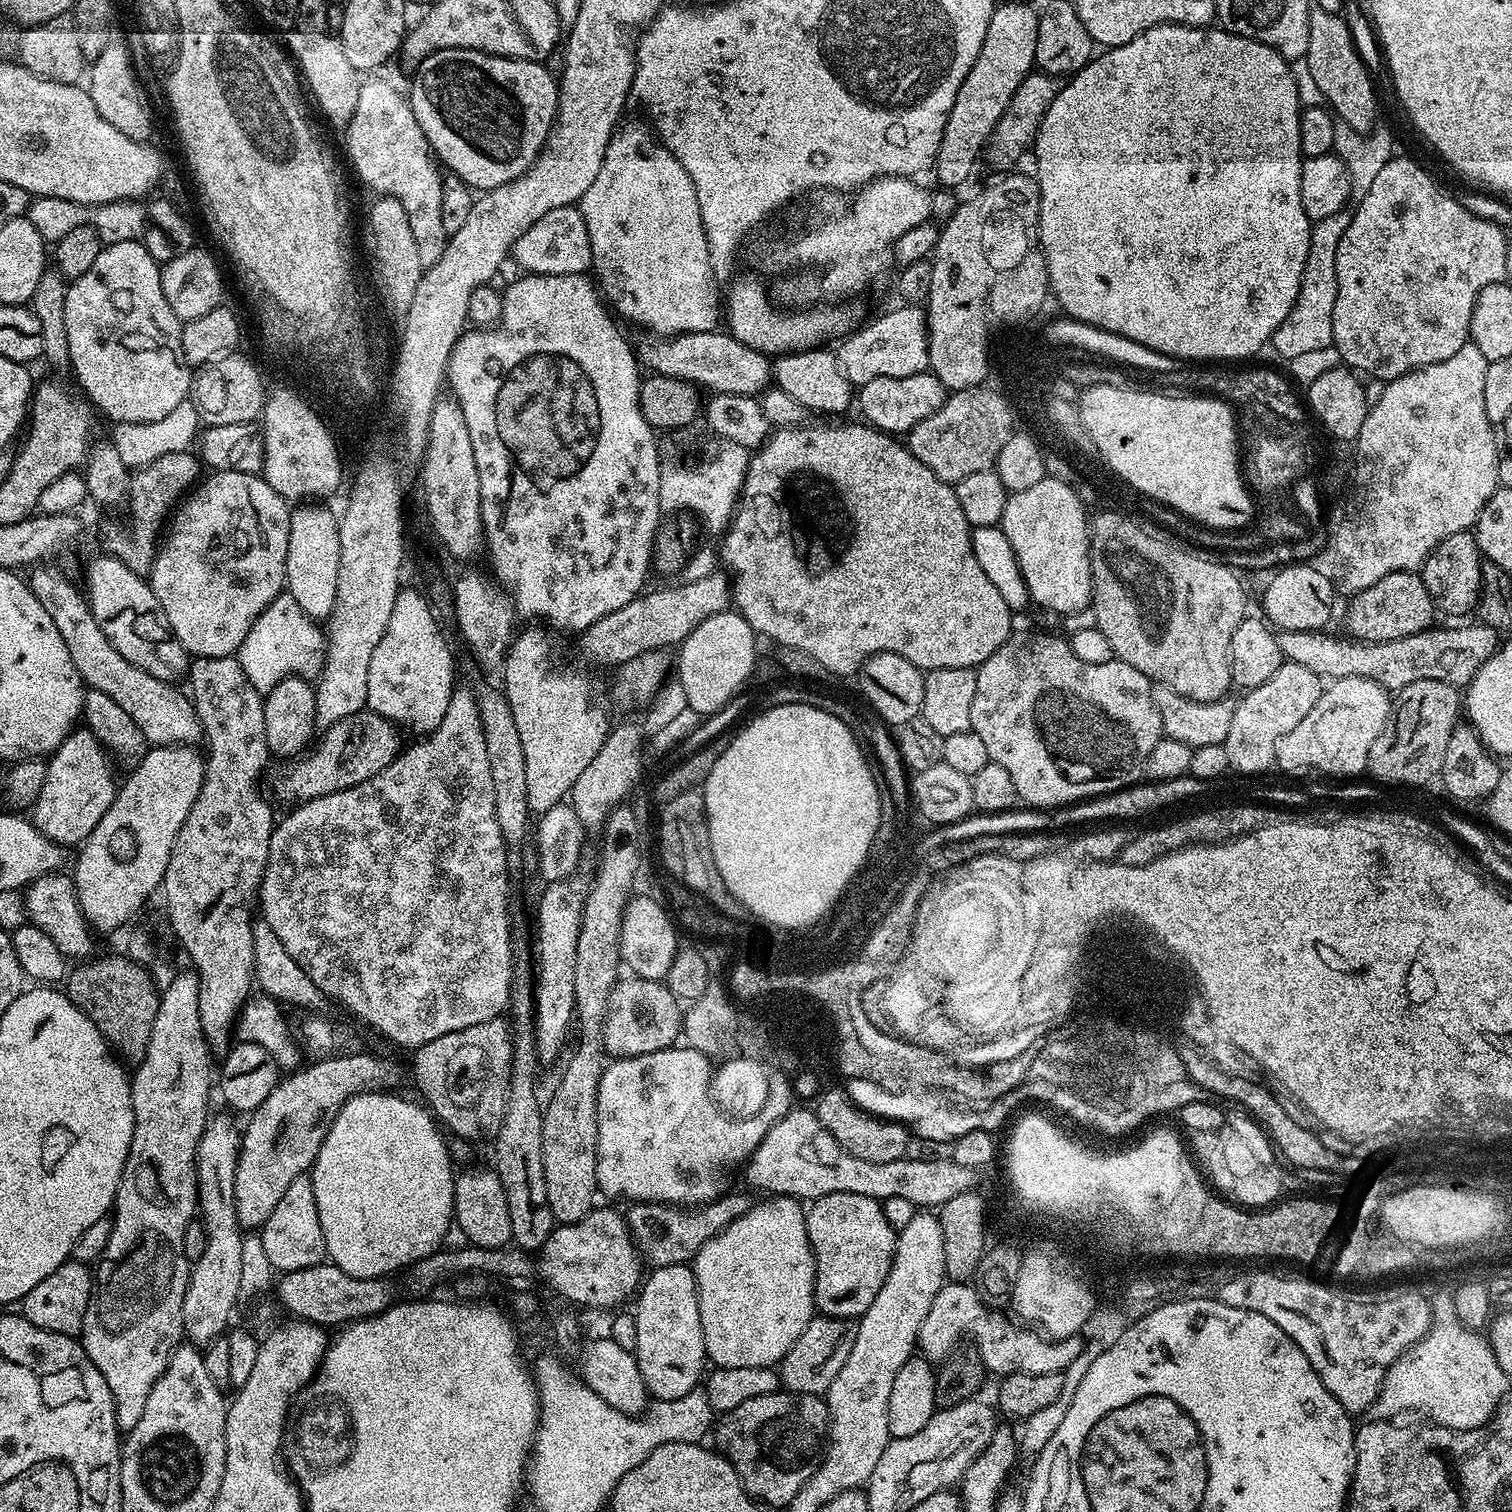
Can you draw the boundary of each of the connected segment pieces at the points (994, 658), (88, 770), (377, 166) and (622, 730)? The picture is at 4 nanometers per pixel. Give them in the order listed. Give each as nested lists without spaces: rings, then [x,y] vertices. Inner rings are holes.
[[[1016,630],[1006,642],[1002,642],[1002,646],[998,646],[998,650],[994,650],[994,654],[990,654],[990,658],[986,658],[986,662],[982,662],[980,667],[976,669],[974,703],[970,710],[971,732],[978,734],[978,738],[982,738],[989,761],[1003,766],[1010,773],[1016,795],[1025,805],[1031,806],[1033,809],[1058,809],[1061,806],[1073,805],[1077,801],[1085,801],[1091,797],[1103,796],[1104,793],[1126,788],[1137,783],[1145,775],[1148,755],[1154,750],[1154,746],[1158,746],[1158,742],[1164,736],[1162,718],[1158,718],[1158,710],[1154,706],[1152,685],[1153,681],[1149,680],[1146,674],[1142,674],[1142,670],[1134,670],[1134,666],[1121,660],[1113,658],[1110,662],[1098,662],[1098,666],[1080,661],[1074,655],[1071,643],[1065,637],[1063,640],[1062,637],[1051,636],[1048,632],[1020,632],[1020,630]],[[1042,666],[1044,666],[1044,670],[1048,666],[1050,670],[1054,670],[1052,674],[1056,674],[1048,680],[1050,682],[1048,686],[1044,684],[1044,688],[1040,688],[1040,684],[1038,684],[1040,680],[1036,678],[1036,674],[1042,670]]]
[[[74,730],[56,747],[55,752],[47,757],[46,763],[48,766],[46,783],[42,785],[42,794],[38,794],[36,803],[30,809],[30,819],[41,834],[54,843],[61,846],[68,846],[68,844],[79,846],[94,830],[94,826],[98,826],[98,822],[102,822],[102,814],[106,814],[106,810],[110,810],[116,797],[118,776],[116,780],[116,772],[112,769],[113,757],[100,740],[94,738],[92,732]]]
[[[384,80],[361,83],[358,110],[354,112],[346,135],[348,156],[357,178],[369,184],[376,194],[393,196],[402,202],[402,210],[406,210],[406,218],[410,218],[410,230],[414,230],[414,242],[418,242],[418,254],[421,258],[427,257],[428,240],[445,235],[442,212],[445,177],[405,93],[403,96]]]
[[[620,724],[609,731],[608,736],[604,739],[602,750],[598,750],[598,754],[594,754],[594,762],[590,762],[590,766],[586,766],[586,770],[582,770],[582,774],[578,774],[578,782],[574,782],[570,793],[570,803],[572,809],[578,814],[578,818],[583,822],[585,829],[599,829],[611,814],[611,810],[618,804],[623,804],[629,799],[628,791],[635,786],[640,780],[640,775],[644,772],[644,744],[646,748],[646,740],[640,737],[640,728],[636,724]]]

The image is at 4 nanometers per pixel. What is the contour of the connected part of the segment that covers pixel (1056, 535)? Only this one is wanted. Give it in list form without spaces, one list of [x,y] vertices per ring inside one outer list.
[[[1048,474],[1035,486],[1011,493],[1006,502],[1006,510],[1002,510],[998,527],[1006,534],[1018,558],[1018,566],[1028,587],[1031,603],[1041,604],[1052,612],[1080,612],[1083,608],[1085,611],[1092,603],[1092,559],[1088,537],[1090,516],[1089,513],[1084,513],[1082,501],[1084,500],[1075,487]]]

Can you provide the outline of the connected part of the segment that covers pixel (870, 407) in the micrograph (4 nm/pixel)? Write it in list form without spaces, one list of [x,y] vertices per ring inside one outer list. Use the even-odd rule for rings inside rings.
[[[931,371],[910,374],[906,378],[870,378],[870,382],[859,385],[858,408],[865,421],[881,432],[906,434],[922,418],[930,418],[944,405],[946,389],[944,383]]]

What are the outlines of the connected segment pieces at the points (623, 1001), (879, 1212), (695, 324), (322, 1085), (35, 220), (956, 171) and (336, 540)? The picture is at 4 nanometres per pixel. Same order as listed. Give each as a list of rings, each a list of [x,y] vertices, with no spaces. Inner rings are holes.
[[[621,979],[608,993],[602,1039],[609,1057],[641,1056],[673,1047],[681,1039],[685,1009],[681,1001],[659,980]]]
[[[826,1194],[811,1201],[806,1212],[806,1230],[812,1253],[816,1256],[816,1308],[825,1316],[837,1316],[843,1320],[863,1316],[878,1290],[882,1290],[882,1282],[886,1282],[896,1253],[898,1232],[886,1222],[883,1203],[868,1198],[866,1194]]]
[[[621,123],[616,131],[612,134],[612,141],[608,144],[606,158],[602,162],[602,170],[598,170],[598,178],[590,185],[590,190],[582,194],[578,201],[578,207],[584,221],[587,224],[587,230],[590,234],[590,244],[592,250],[592,268],[596,272],[595,279],[598,281],[599,291],[602,293],[605,301],[612,300],[612,304],[628,320],[633,320],[636,324],[648,328],[649,333],[655,334],[660,338],[669,336],[678,336],[682,332],[715,332],[719,322],[722,320],[722,288],[717,284],[710,262],[710,250],[708,249],[708,235],[704,229],[704,223],[700,217],[700,203],[698,194],[694,190],[694,182],[690,182],[690,174],[670,154],[670,150],[660,143],[657,133],[650,130],[644,124],[627,124]]]
[[[364,1051],[320,1058],[309,1068],[304,1066],[285,1075],[270,1098],[247,1117],[248,1125],[242,1128],[240,1157],[234,1174],[236,1221],[241,1229],[264,1227],[266,1218],[274,1214],[274,1206],[278,1206],[282,1194],[286,1194],[290,1182],[311,1169],[328,1127],[348,1097],[363,1092],[399,1089],[396,1088],[400,1084],[399,1066],[392,1060],[371,1056]]]
[[[41,196],[29,203],[26,219],[31,222],[31,225],[38,230],[45,243],[48,244],[55,244],[60,241],[70,234],[71,230],[87,226],[92,227],[99,234],[101,243],[109,245],[143,239],[144,232],[148,227],[148,212],[146,208],[143,209],[142,207],[144,206],[139,201],[116,201],[89,206],[68,203],[66,199]]]
[[[1000,4],[992,9],[982,50],[971,67],[970,74],[955,95],[954,106],[943,128],[942,142],[932,167],[943,189],[957,189],[974,170],[974,164],[983,153],[988,139],[997,126],[998,118],[1012,101],[1021,82],[1033,71],[1038,42],[1038,12],[1028,4]]]
[[[304,502],[291,509],[290,542],[286,550],[284,582],[286,591],[302,606],[310,619],[327,621],[334,610],[334,594],[338,590],[338,558],[340,557],[340,526],[337,513],[323,508],[320,502]]]

